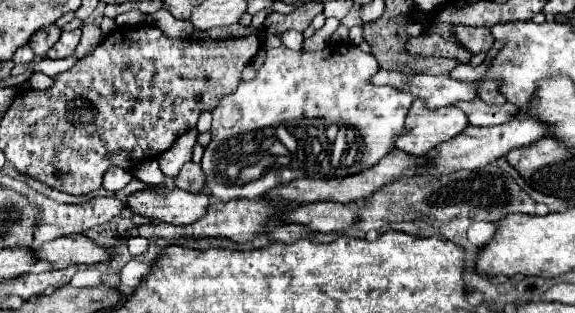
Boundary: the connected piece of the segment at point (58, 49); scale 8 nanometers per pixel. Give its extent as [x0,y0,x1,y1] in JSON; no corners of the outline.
[43,29,81,59]

